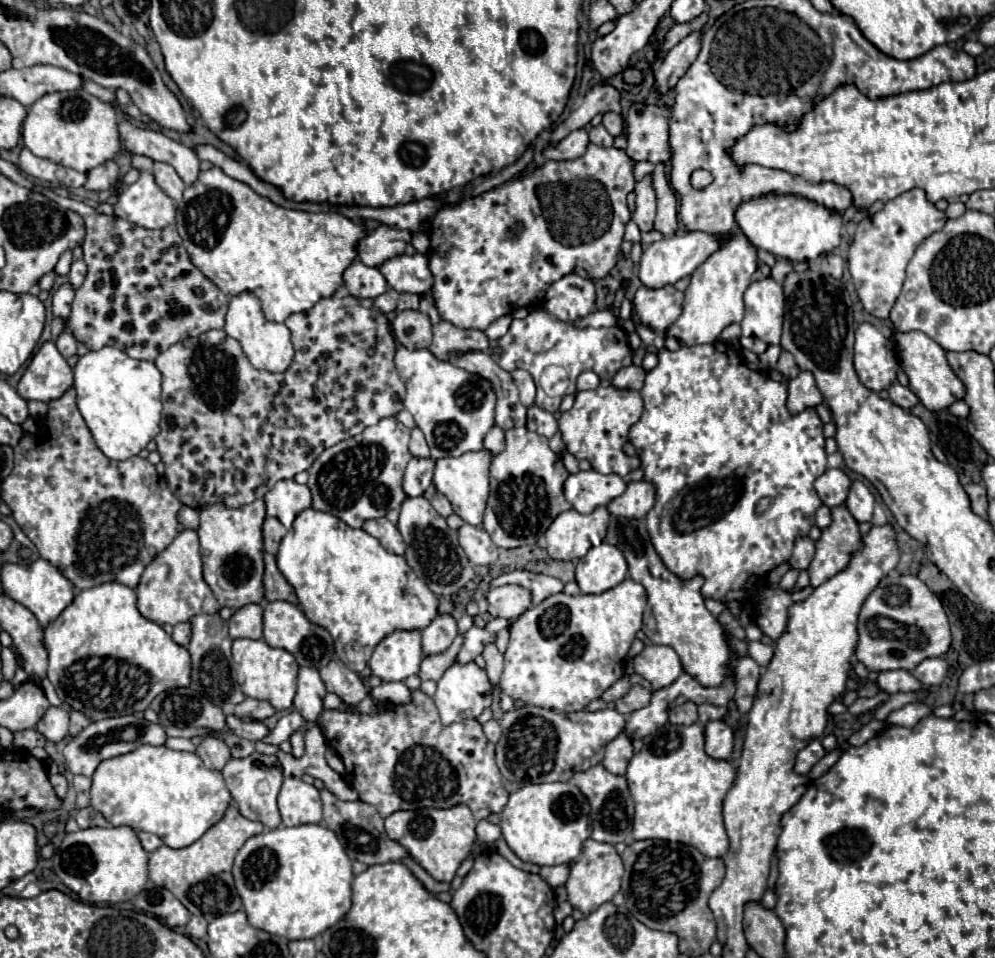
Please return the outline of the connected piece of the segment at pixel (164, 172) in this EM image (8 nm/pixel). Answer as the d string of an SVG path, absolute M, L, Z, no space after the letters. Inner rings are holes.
M155 162L153 166L153 176L155 182L159 184L159 188L173 198L175 202L179 202L183 198L183 190L185 190L185 182L179 178L179 174L175 172L175 168L171 164L165 162Z

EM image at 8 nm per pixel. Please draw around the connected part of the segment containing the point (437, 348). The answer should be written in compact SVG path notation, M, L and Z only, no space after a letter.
M441 320L437 326L433 326L433 342L429 350L433 352L433 356L437 356L437 360L453 362L459 354L483 352L487 350L487 346L489 346L489 340L483 332L461 330Z

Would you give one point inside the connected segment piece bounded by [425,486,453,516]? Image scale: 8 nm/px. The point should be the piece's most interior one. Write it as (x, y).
(440, 503)

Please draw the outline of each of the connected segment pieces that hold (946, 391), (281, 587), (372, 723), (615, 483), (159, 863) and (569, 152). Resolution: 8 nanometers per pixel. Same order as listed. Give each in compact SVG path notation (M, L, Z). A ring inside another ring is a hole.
M895 332L895 340L899 344L901 366L909 376L909 388L919 396L919 400L925 404L927 410L931 412L949 410L949 406L965 398L965 384L961 384L961 378L953 372L953 368L949 368L945 350L935 340L931 340L923 332L907 332L907 334Z
M265 554L265 598L269 602L273 600L285 600L285 602L291 602L291 604L299 604L291 584L285 580L285 576L281 576L279 568L277 568L277 562L275 562L275 556L271 554Z
M421 690L413 692L413 702L391 706L377 716L325 710L319 724L327 744L341 756L347 780L359 794L359 800L375 806L383 818L397 810L473 804L473 816L481 822L493 812L499 814L505 808L505 800L509 800L511 792L495 762L495 744L485 740L481 724L477 720L463 720L451 726L441 724L433 700ZM465 742L481 742L481 768L475 764L475 770L465 770L463 760L467 760L467 754L473 754L467 752Z
M595 470L571 474L565 480L565 498L579 514L591 514L599 506L607 506L609 500L621 496L627 484L617 474L599 474Z
M231 804L225 812L223 820L211 826L197 842L193 842L187 848L173 850L169 846L161 846L155 852L149 854L149 878L153 884L167 888L173 892L181 904L195 916L205 916L205 920L213 920L221 914L237 912L241 910L241 898L235 890L231 868L233 858L237 850L249 840L251 836L257 836L263 832L261 822L247 820L239 814L237 806Z
M585 128L571 132L565 140L561 140L555 146L547 146L543 156L547 160L573 160L585 154L585 148L589 146L589 134Z

